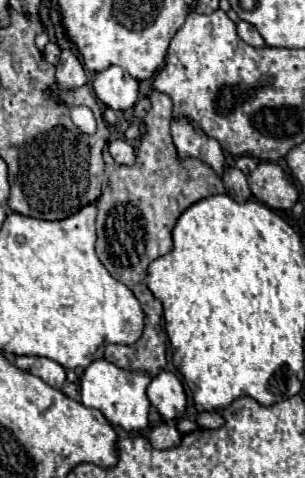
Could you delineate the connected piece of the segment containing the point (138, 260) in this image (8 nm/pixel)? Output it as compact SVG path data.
M152 91L150 101L152 107L144 117L146 133L140 139L136 163L132 167L122 165L110 175L108 187L104 189L98 203L96 253L108 273L136 295L146 315L142 337L132 345L108 345L104 359L120 369L144 371L154 377L162 367L166 367L166 333L160 327L162 303L150 293L144 283L146 269L154 259L166 255L172 249L170 233L182 211L202 197L224 193L224 185L208 165L196 159L186 159L182 163L178 161L170 135L172 101L158 91Z

